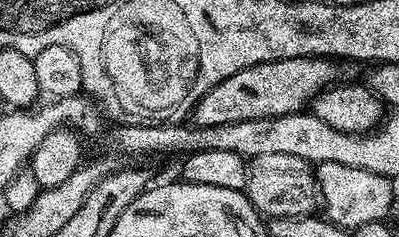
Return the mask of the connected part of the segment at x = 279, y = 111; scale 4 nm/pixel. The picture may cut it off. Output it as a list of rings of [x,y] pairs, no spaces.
[[[294,57],[261,63],[229,75],[217,87],[213,87],[197,102],[193,110],[194,124],[215,127],[225,123],[241,123],[245,119],[280,117],[290,113],[302,113],[323,89],[340,80],[334,60],[325,57]]]

